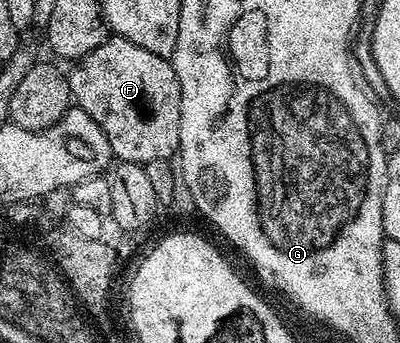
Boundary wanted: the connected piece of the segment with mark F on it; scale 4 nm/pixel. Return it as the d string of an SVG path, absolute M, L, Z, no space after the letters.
M112 35L94 51L90 51L90 55L81 57L73 69L76 70L69 72L67 79L75 108L86 111L86 115L90 115L90 119L102 127L106 139L110 139L113 158L145 166L151 160L169 160L177 156L180 147L182 91L169 58L154 55L130 43L125 37Z

